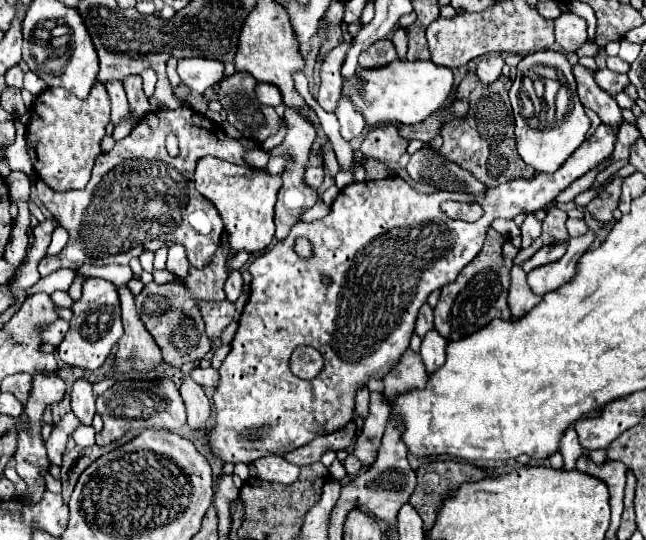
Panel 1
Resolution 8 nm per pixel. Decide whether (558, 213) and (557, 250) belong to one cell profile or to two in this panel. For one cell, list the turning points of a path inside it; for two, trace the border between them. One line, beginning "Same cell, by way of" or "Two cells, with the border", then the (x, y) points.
Two cells, with the border (522, 265), (536, 254), (542, 246), (545, 246), (545, 243), (567, 242)

